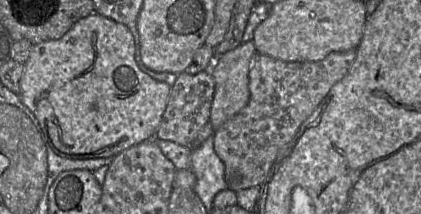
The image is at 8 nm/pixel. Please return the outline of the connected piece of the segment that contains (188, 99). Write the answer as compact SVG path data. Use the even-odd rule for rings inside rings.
M211 71L178 74L171 86L166 109L156 132L156 138L173 141L186 147L193 147L199 131L210 121L210 110L214 96L214 79Z

